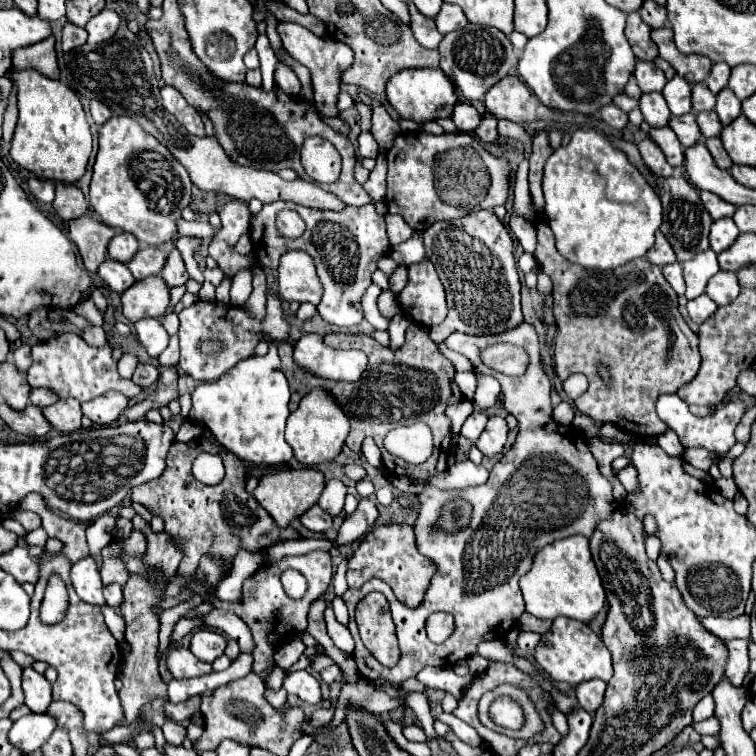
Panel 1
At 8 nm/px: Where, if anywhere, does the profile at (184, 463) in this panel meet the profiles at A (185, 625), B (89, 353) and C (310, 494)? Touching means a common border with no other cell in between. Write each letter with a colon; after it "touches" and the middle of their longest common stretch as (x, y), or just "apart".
A: apart
B: apart
C: touches (268, 512)

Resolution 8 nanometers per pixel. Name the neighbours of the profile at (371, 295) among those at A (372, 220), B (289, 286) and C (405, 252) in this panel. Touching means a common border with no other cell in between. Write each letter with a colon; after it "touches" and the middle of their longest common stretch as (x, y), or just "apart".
A: touches (361, 299)
B: apart
C: apart

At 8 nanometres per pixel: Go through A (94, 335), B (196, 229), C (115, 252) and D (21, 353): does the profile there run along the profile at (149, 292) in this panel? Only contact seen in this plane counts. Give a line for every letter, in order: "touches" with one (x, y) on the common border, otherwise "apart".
A: apart
B: apart
C: apart
D: apart

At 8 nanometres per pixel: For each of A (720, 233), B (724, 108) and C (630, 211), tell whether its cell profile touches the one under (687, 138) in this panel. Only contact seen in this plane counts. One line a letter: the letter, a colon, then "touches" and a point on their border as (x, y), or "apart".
A: apart
B: apart
C: apart

